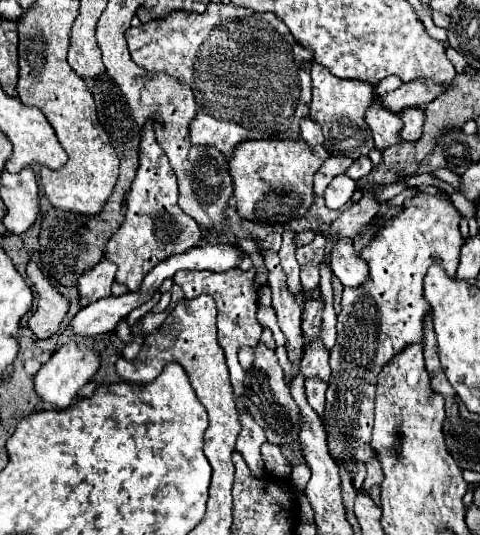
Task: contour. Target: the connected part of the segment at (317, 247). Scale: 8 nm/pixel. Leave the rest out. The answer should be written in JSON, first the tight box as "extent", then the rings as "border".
{"extent":[297,235,325,291],"border":[[[317,235],[309,245],[297,249],[297,261],[301,265],[301,283],[305,291],[311,291],[319,285],[319,263],[325,255],[325,237]]]}

